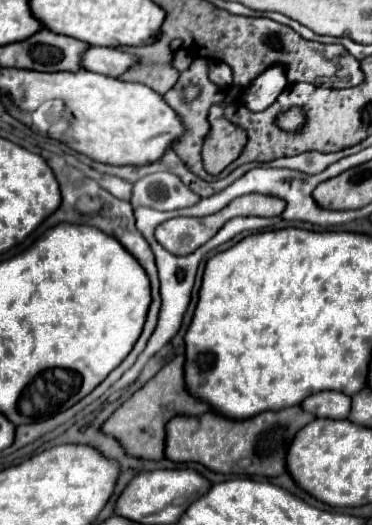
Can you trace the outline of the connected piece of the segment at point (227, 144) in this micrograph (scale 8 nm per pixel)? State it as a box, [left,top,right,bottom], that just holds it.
[202,105,247,175]

